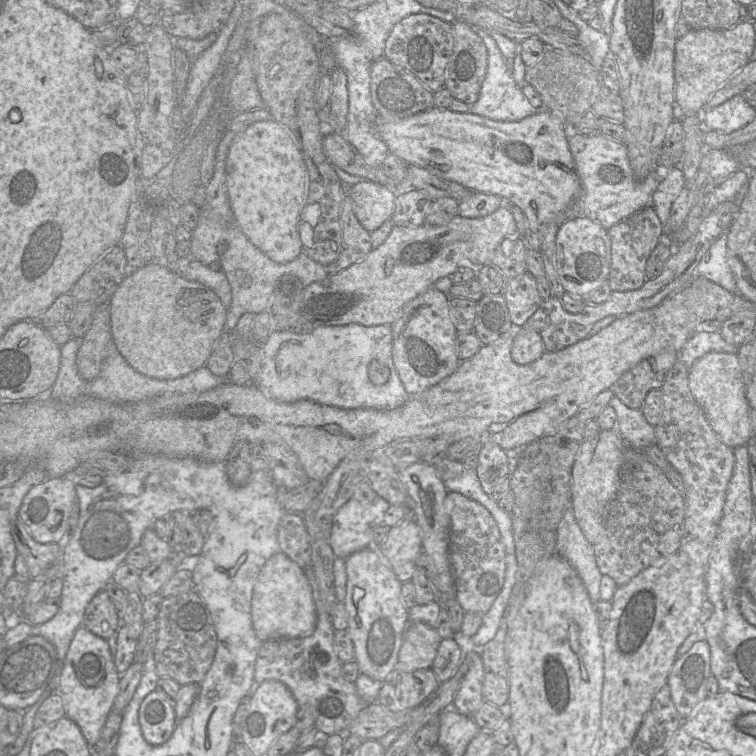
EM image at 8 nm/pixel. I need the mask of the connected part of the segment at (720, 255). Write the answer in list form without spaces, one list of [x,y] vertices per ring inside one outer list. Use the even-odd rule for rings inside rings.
[[[727,233],[718,237],[697,265],[697,276],[720,285],[729,292],[739,293],[727,261]]]

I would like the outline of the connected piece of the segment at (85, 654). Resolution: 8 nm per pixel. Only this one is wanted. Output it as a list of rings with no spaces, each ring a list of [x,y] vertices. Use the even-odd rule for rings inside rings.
[[[83,626],[76,630],[60,668],[59,685],[55,693],[62,699],[65,715],[79,726],[90,746],[98,741],[119,692],[121,675],[115,669],[107,640]]]

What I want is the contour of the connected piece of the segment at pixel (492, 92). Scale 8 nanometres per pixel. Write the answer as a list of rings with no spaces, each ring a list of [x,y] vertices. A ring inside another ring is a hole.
[[[480,28],[473,29],[482,38],[487,47],[488,67],[479,97],[474,104],[470,105],[469,112],[495,121],[504,122],[520,121],[537,112],[537,109],[531,106],[521,89],[509,75],[507,65],[503,58],[503,55],[505,57],[515,56],[517,43],[495,31],[484,31]]]

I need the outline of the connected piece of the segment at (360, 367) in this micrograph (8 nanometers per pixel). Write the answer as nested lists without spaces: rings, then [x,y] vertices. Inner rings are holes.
[[[350,323],[347,325],[317,326],[311,333],[308,334],[298,334],[293,331],[287,330],[275,330],[269,335],[265,343],[262,345],[262,349],[263,358],[261,363],[261,373],[259,376],[258,386],[270,398],[278,402],[291,403],[298,400],[307,399],[320,404],[330,405],[343,409],[369,408],[377,410],[393,410],[405,404],[405,402],[409,398],[409,395],[405,391],[394,366],[392,358],[392,331],[390,325],[363,326],[356,323]],[[372,360],[378,360],[389,368],[390,376],[388,381],[384,385],[376,386],[373,385],[369,380],[368,365]]]

